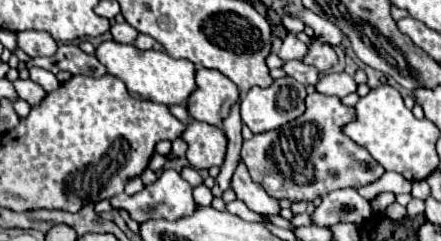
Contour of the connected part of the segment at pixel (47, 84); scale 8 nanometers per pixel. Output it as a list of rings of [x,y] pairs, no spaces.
[[[30,67],[30,79],[32,79],[34,83],[42,85],[48,93],[60,87],[60,81],[56,79],[56,75],[50,73],[50,71],[46,71],[46,69],[40,69],[40,67]]]

